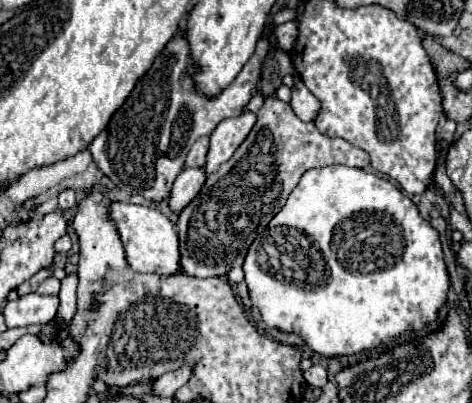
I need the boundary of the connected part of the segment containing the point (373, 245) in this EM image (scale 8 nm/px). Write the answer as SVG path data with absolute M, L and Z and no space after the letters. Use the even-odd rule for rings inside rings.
M328 165L328 167L320 167L320 169L310 169L302 175L300 183L290 193L286 205L268 223L266 233L260 235L250 245L248 255L244 259L244 273L246 273L248 291L250 291L250 301L262 313L262 321L268 327L300 335L312 351L316 351L320 355L328 355L328 357L332 357L332 355L356 355L356 353L374 349L382 343L390 343L406 331L424 329L424 325L438 319L440 309L448 301L448 289L450 289L450 275L448 275L448 267L446 267L446 261L444 261L440 235L418 213L418 207L396 185L392 185L388 179L382 179L374 173L366 173L364 169L352 169L352 167L346 167L346 165ZM354 217L362 217L362 223L358 223ZM360 263L362 263L362 273L358 269Z

